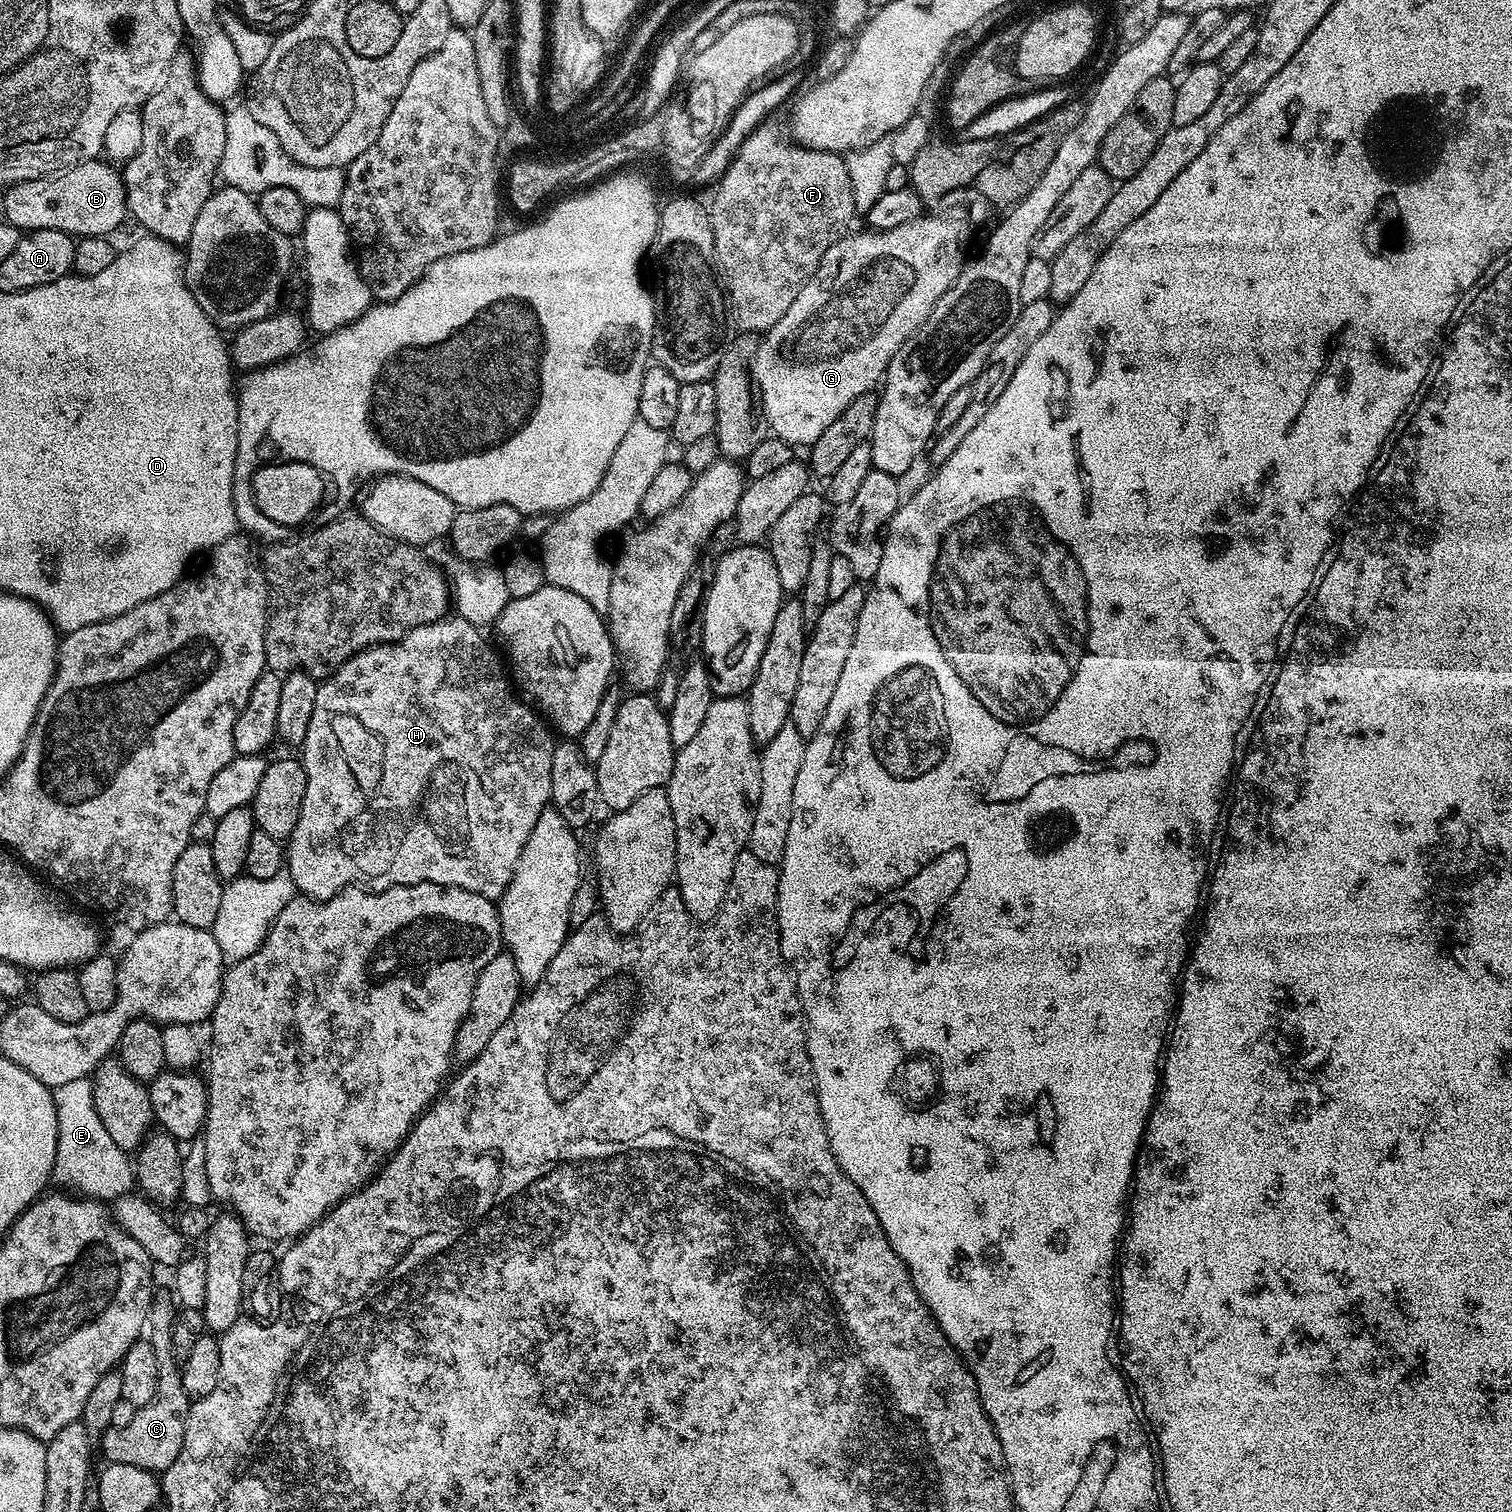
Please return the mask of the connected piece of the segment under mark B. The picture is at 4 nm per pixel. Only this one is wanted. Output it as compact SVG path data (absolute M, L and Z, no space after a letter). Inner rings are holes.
M103 159L75 164L59 174L43 180L23 180L7 185L4 192L4 216L7 223L24 232L49 228L62 230L73 238L107 237L129 215L124 177L111 163ZM104 163L104 164L103 164Z

